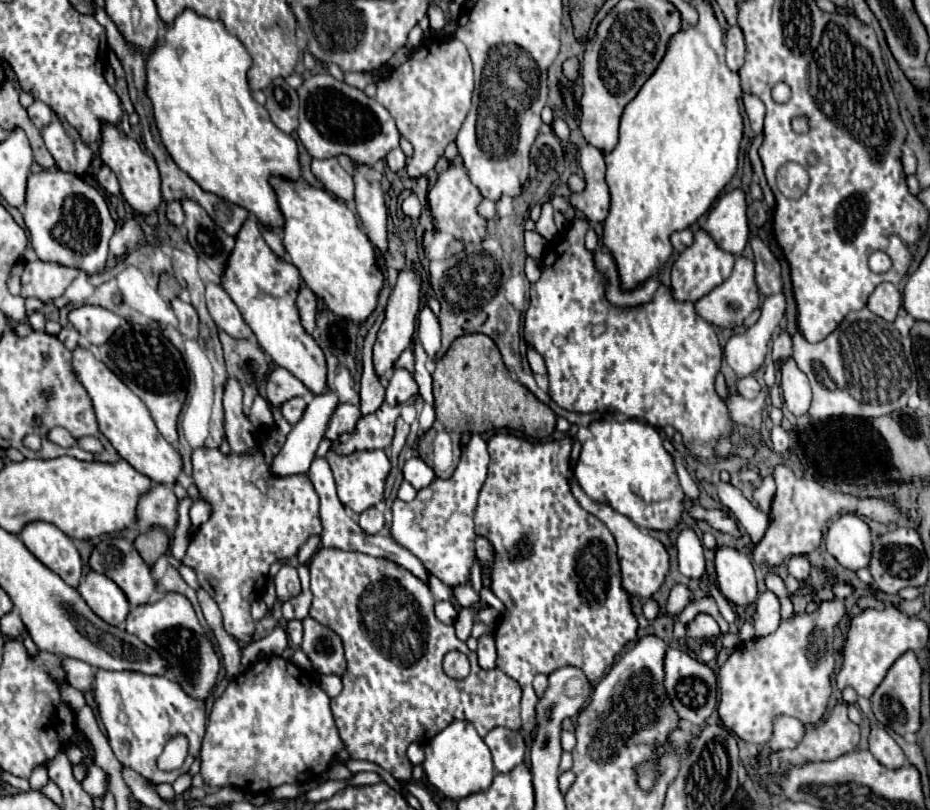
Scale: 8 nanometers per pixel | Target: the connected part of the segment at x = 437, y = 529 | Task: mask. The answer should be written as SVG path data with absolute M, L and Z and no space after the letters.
M471 434L467 446L461 448L461 462L449 480L437 478L435 484L419 490L415 500L393 504L391 536L397 544L411 550L425 568L435 574L443 584L457 586L467 582L471 562L475 558L475 526L473 516L479 492L485 484L489 466L487 444L479 434Z

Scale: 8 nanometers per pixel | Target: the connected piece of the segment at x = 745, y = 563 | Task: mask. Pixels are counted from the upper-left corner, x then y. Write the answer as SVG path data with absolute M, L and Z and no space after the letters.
M717 548L715 576L721 594L735 606L751 606L757 600L755 570L747 554L735 548Z

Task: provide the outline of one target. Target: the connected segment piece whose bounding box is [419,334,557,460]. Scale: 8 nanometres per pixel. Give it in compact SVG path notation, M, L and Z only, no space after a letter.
M485 334L459 336L445 356L437 360L433 372L433 396L437 420L431 430L419 438L419 456L423 460L427 460L431 438L441 430L449 432L453 440L459 440L459 434L465 430L487 432L493 428L513 428L539 440L551 436L555 430L555 412L509 376L499 348Z

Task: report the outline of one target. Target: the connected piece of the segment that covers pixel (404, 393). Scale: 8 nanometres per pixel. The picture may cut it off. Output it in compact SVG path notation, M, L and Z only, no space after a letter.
M397 368L397 370L393 370L393 376L387 384L385 402L389 406L397 406L397 404L413 398L417 392L419 392L419 388L417 388L417 382L415 382L413 374L407 372L405 368Z

